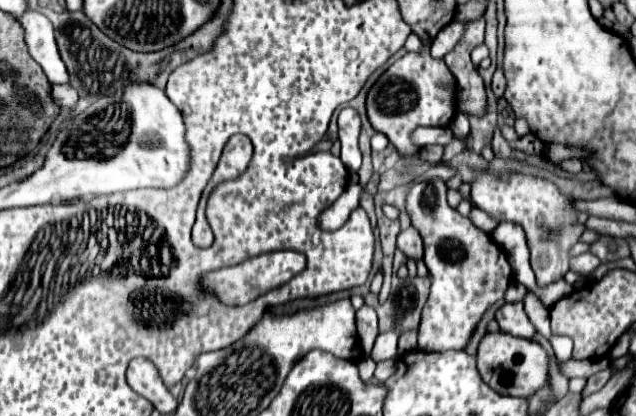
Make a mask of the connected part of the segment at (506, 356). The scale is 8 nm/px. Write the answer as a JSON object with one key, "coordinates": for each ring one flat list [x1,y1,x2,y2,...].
{"coordinates":[[487,333,477,351,477,369,487,381,491,389,495,389,499,395,511,395,511,397,531,397,539,389,549,389,549,367,551,357,547,351,531,339,513,337,509,333]]}

